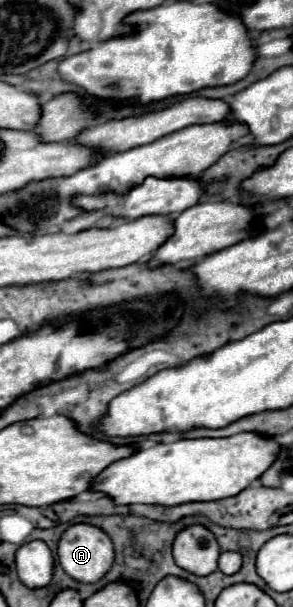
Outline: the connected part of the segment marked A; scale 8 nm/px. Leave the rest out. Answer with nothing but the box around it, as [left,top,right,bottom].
[57,523,113,583]

